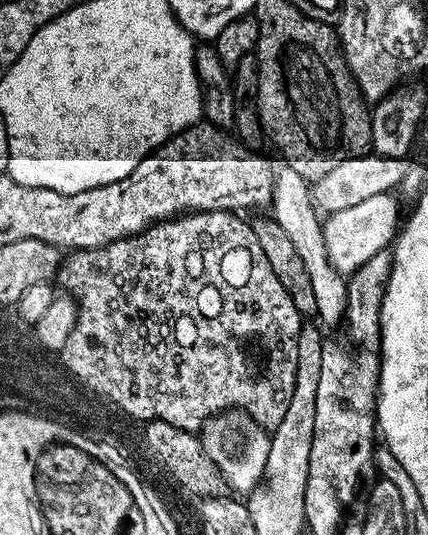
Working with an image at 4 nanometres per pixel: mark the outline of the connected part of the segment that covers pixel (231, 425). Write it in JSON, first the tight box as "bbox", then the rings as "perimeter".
{"bbox":[199,410,270,491],"perimeter":[[[222,410],[205,423],[199,434],[207,456],[217,465],[217,471],[225,477],[230,491],[258,489],[265,476],[270,435],[244,410]]]}

